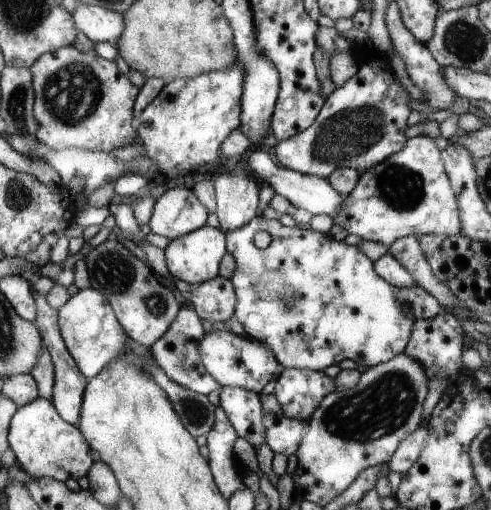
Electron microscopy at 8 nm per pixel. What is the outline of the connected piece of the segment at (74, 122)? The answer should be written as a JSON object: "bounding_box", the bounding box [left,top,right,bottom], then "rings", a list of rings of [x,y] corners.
{"bounding_box":[28,45,139,153],"rings":[[[74,45],[61,47],[42,54],[28,69],[33,75],[34,119],[37,121],[35,136],[47,148],[61,151],[73,147],[109,153],[129,144],[136,136],[133,125],[134,102],[139,89],[131,83],[128,75],[117,69],[113,61],[99,56],[94,49],[83,53]]]}

